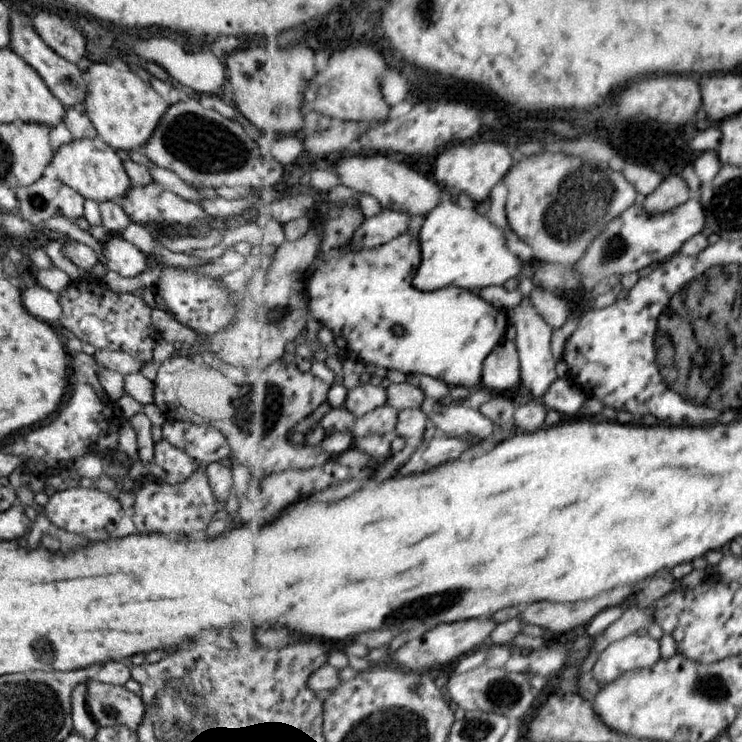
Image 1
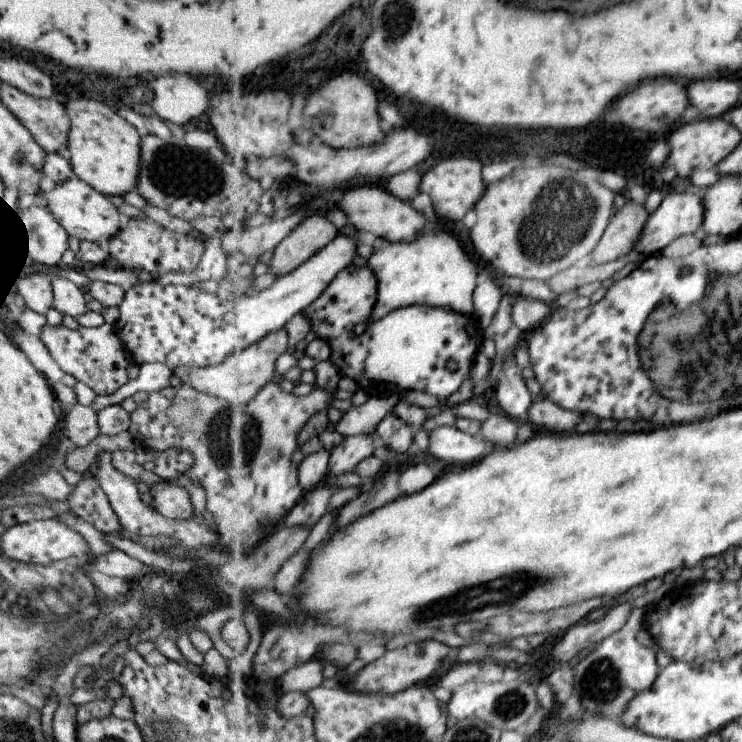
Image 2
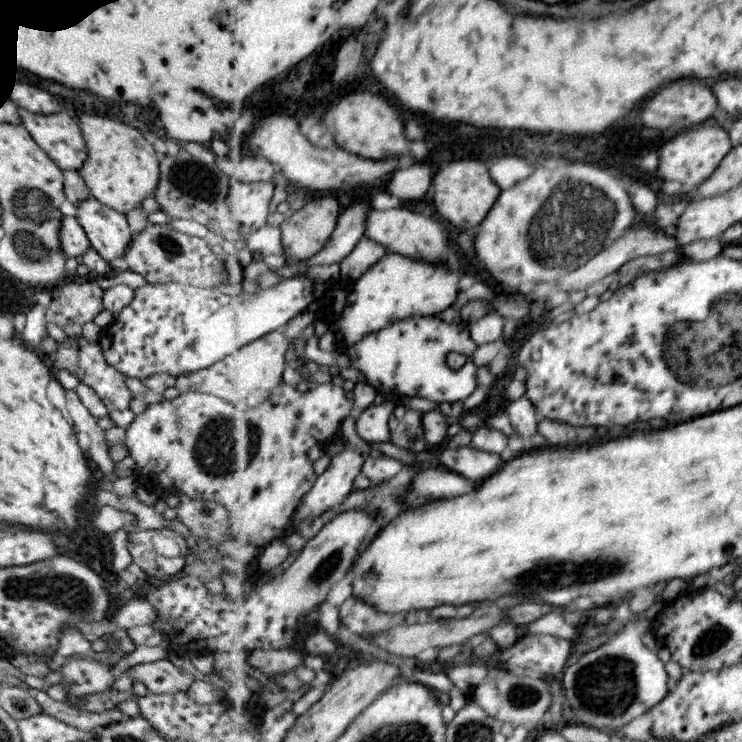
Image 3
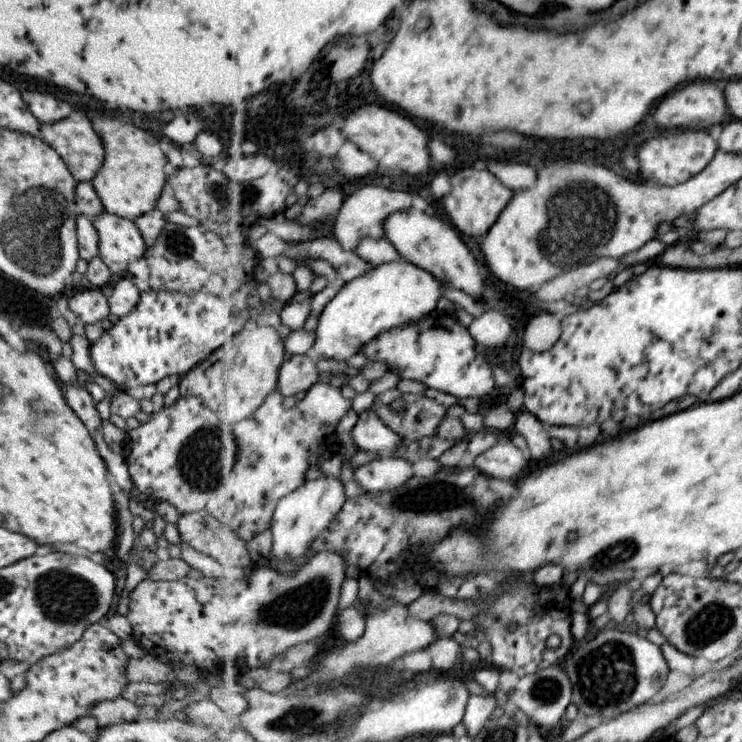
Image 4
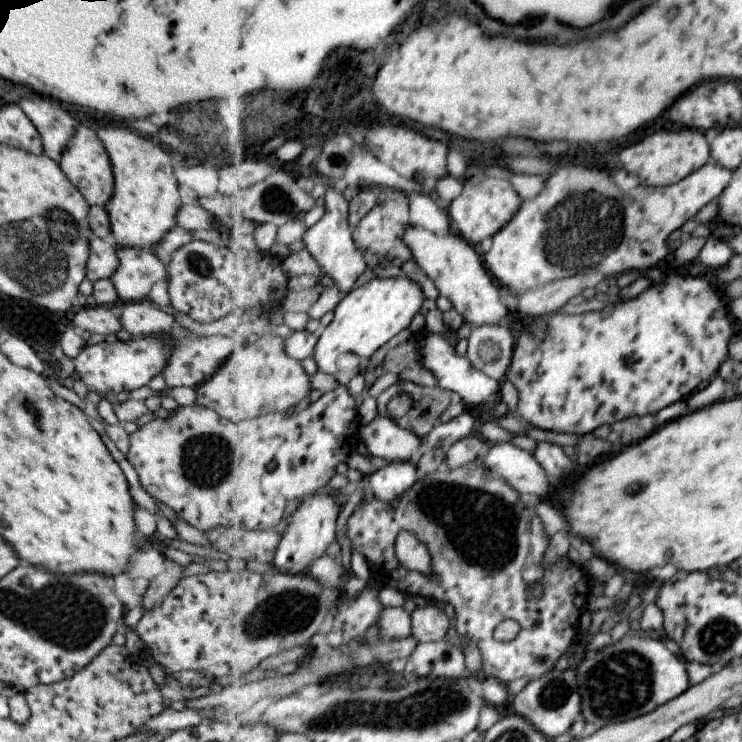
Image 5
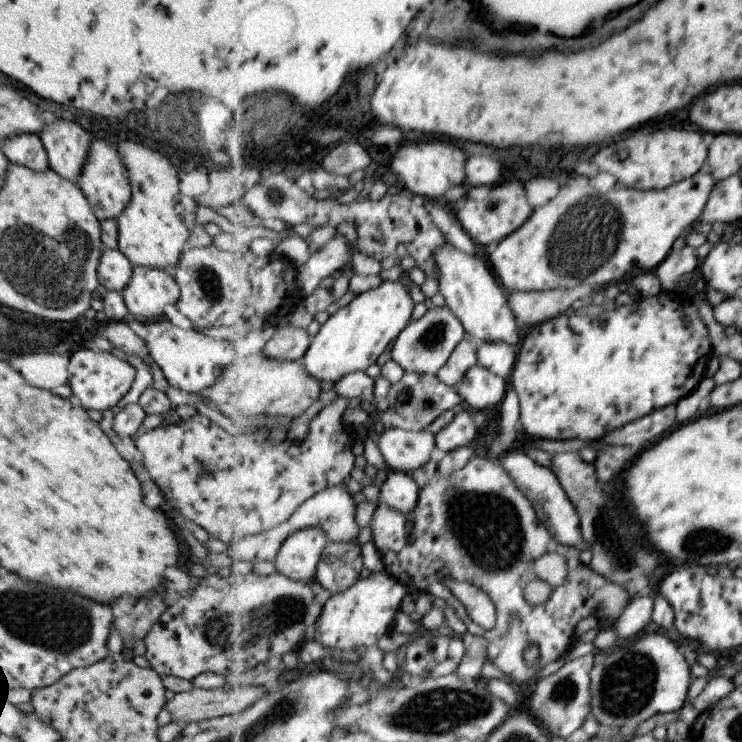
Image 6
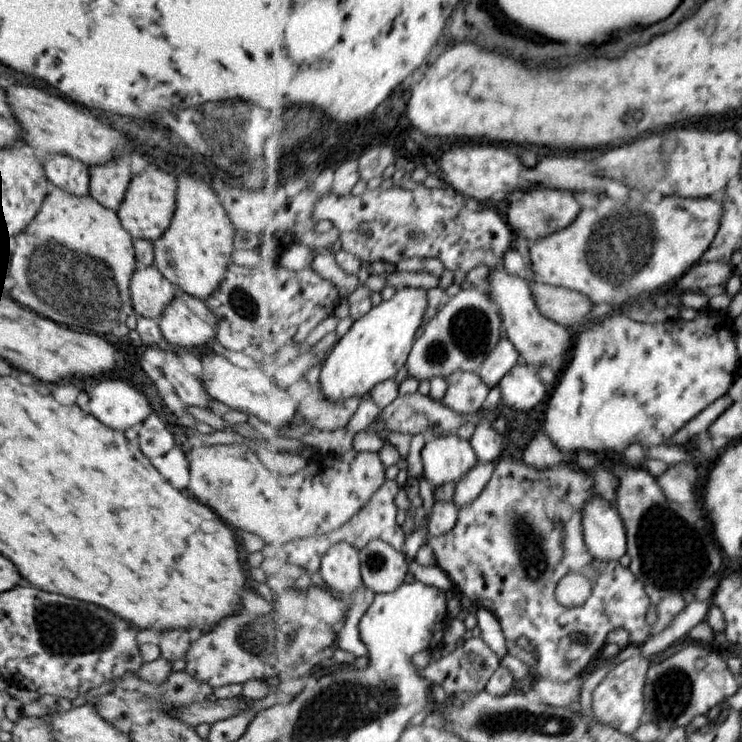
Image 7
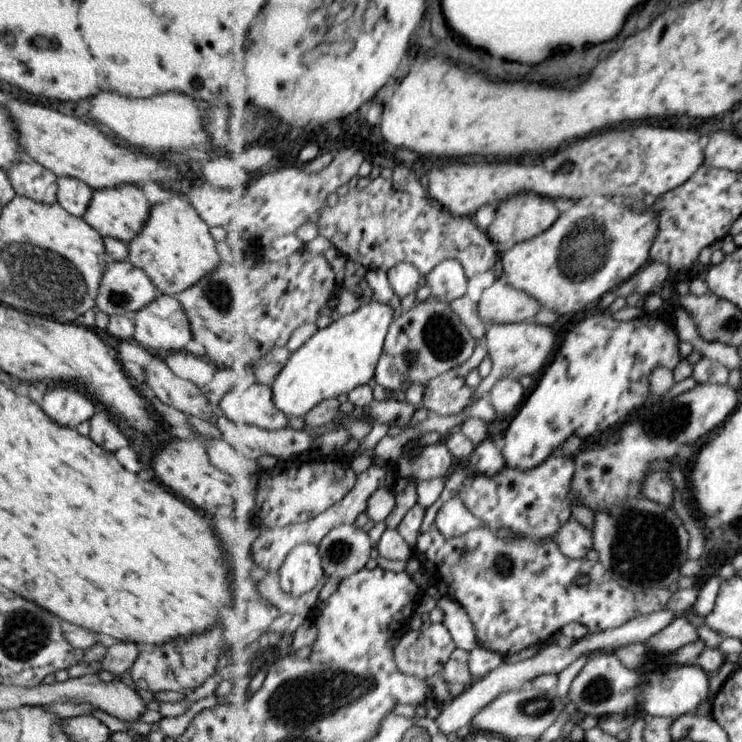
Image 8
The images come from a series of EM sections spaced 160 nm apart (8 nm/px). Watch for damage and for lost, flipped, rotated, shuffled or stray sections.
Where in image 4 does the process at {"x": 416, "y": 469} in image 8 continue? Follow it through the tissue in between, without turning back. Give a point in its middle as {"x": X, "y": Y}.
{"x": 372, "y": 435}

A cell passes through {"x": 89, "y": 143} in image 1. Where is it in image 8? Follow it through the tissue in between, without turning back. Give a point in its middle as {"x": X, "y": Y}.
{"x": 162, "y": 328}

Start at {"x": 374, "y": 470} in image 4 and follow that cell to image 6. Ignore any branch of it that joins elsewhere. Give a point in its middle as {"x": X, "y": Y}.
{"x": 400, "y": 491}

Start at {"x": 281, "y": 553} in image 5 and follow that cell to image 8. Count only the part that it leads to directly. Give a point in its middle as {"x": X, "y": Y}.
{"x": 304, "y": 570}

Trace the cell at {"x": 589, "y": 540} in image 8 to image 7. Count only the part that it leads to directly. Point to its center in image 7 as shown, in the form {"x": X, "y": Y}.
{"x": 604, "y": 533}

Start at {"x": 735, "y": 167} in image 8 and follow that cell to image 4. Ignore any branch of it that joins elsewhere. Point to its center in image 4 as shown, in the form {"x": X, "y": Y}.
{"x": 740, "y": 138}

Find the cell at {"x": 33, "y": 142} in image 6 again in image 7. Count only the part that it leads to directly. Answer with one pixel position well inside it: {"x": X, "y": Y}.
{"x": 62, "y": 172}

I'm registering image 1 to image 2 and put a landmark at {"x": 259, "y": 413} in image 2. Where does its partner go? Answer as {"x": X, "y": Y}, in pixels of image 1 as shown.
{"x": 280, "y": 393}

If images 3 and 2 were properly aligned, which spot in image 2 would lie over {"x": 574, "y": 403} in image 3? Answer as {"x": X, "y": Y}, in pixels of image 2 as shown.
{"x": 570, "y": 398}

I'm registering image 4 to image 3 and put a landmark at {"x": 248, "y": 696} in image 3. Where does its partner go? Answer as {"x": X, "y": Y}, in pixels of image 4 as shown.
{"x": 239, "y": 702}

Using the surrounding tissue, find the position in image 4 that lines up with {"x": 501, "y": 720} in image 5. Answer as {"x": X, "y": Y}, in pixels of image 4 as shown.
{"x": 507, "y": 711}

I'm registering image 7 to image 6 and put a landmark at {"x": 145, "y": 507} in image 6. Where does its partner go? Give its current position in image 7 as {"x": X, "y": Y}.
{"x": 185, "y": 514}

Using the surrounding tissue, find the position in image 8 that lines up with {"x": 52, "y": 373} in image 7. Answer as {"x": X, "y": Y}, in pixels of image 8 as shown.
{"x": 15, "y": 359}

